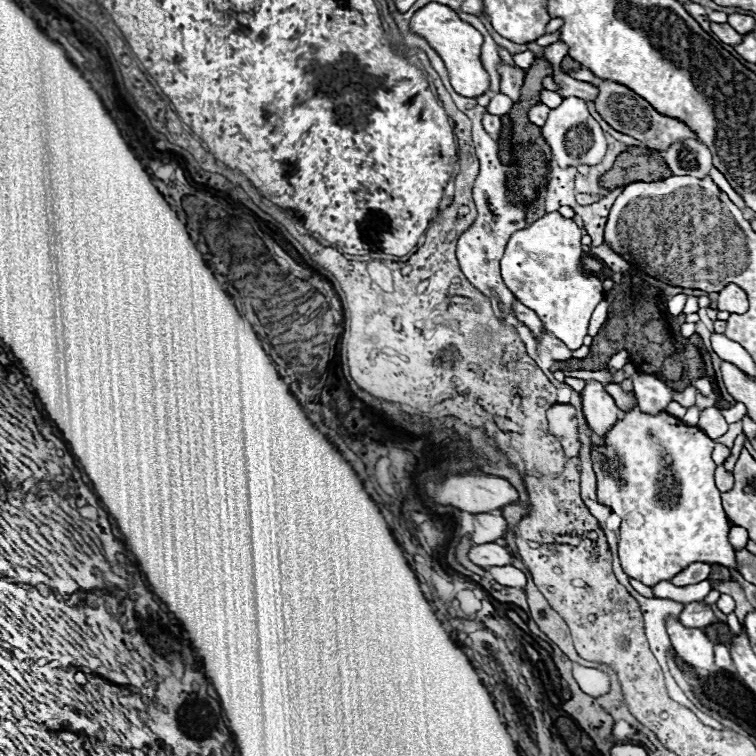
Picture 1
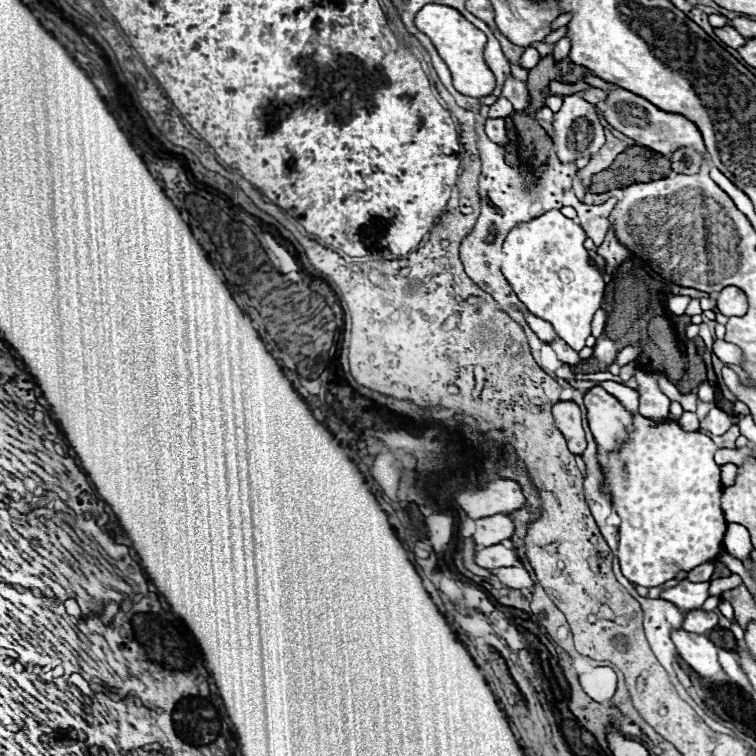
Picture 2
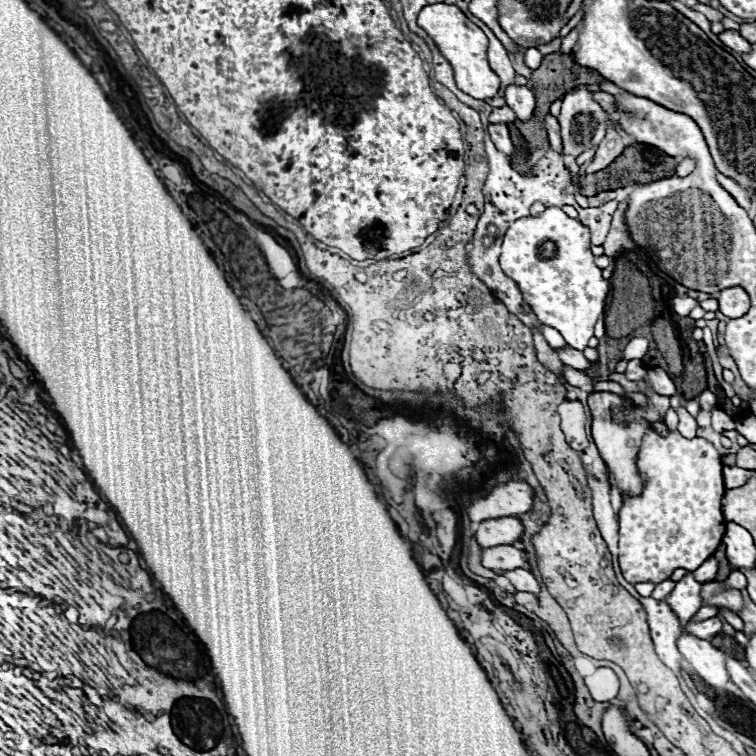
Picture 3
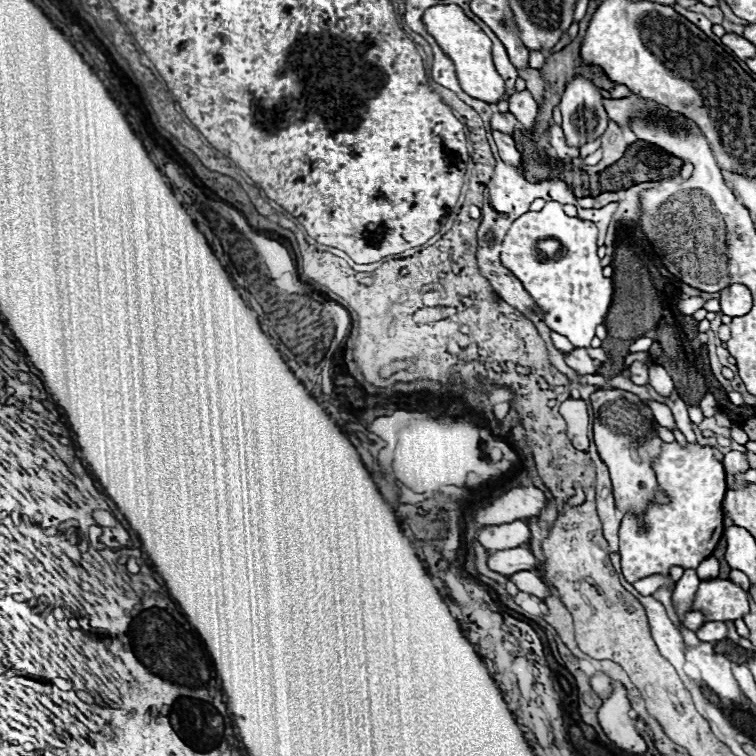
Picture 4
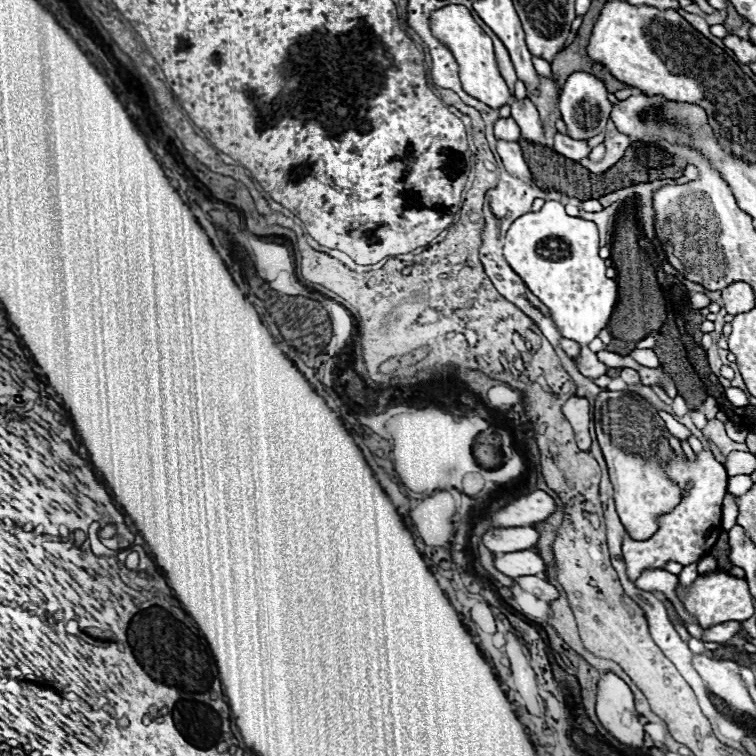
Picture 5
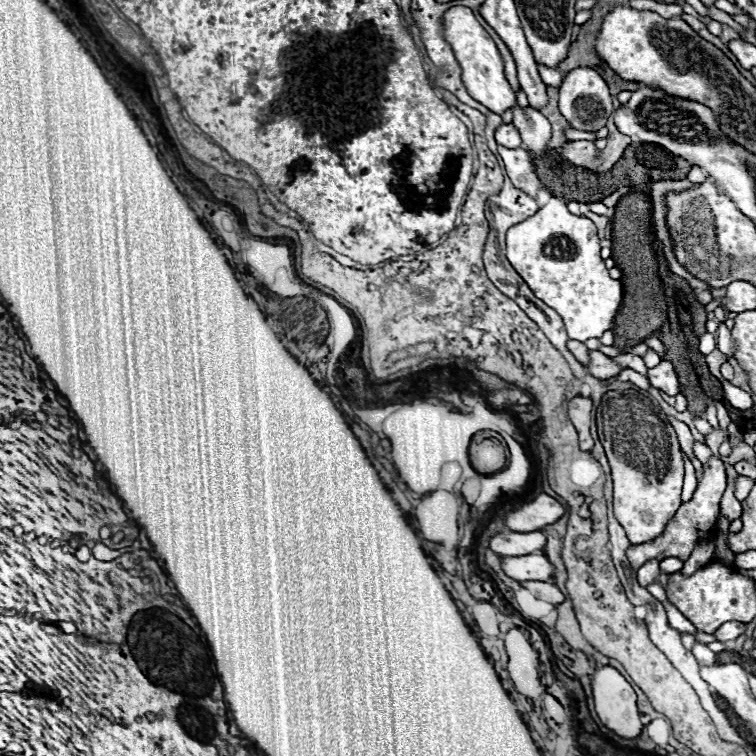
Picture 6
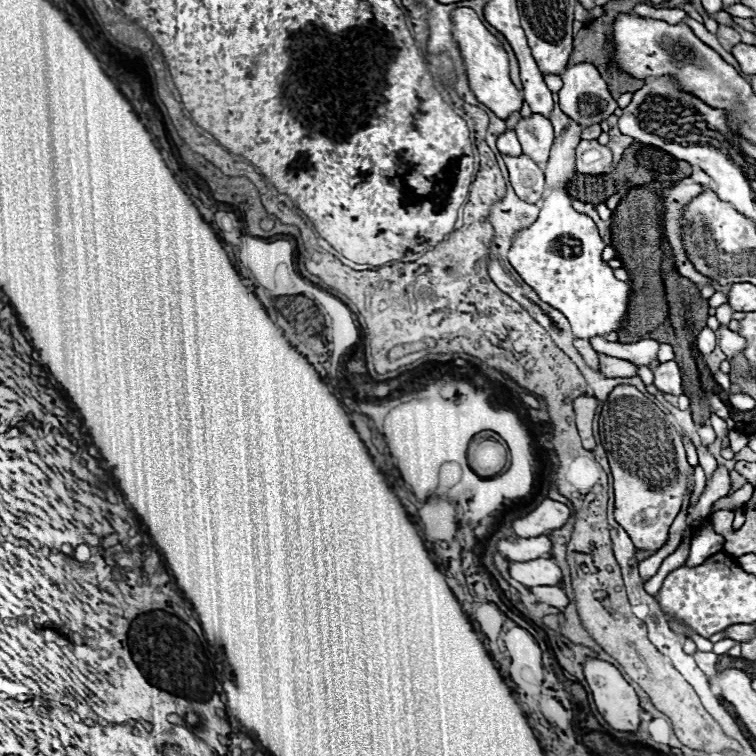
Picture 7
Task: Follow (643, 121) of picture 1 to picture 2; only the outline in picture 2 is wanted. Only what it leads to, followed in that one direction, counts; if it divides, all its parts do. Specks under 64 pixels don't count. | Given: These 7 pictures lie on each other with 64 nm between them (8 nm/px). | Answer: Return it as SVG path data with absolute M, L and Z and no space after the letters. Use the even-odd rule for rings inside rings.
M612 86L606 92L606 100L598 102L598 108L610 126L630 136L638 144L644 144L646 148L652 148L660 154L674 152L676 148L682 148L684 144L692 144L694 148L700 148L700 152L706 150L698 128L690 120L684 120L684 116L676 116L670 112L660 112L654 104L648 104L648 100L644 100L642 96L636 96L634 92L628 92L620 86Z

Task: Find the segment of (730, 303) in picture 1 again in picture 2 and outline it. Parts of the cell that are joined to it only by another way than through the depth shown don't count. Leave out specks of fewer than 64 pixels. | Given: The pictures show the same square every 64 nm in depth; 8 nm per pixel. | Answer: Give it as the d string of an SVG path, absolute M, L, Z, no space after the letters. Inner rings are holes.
M726 286L718 296L718 310L726 316L744 316L744 312L748 310L744 292L736 286Z

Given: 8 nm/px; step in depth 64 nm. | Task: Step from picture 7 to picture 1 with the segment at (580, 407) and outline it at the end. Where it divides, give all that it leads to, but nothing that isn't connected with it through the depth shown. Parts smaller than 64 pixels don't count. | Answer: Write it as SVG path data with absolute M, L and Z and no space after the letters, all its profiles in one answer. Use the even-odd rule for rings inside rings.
M554 404L548 410L548 430L558 438L568 458L578 456L580 442L578 442L578 420L574 406Z

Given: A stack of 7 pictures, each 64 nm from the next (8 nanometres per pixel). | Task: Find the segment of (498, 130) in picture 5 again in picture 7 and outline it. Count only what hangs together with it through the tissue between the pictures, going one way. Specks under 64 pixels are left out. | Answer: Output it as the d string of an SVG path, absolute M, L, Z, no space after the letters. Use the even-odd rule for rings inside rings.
M504 130L504 132L498 136L496 144L498 144L498 150L500 150L502 154L508 152L508 154L514 154L514 156L516 156L516 154L522 152L522 150L520 150L520 142L518 142L514 130Z

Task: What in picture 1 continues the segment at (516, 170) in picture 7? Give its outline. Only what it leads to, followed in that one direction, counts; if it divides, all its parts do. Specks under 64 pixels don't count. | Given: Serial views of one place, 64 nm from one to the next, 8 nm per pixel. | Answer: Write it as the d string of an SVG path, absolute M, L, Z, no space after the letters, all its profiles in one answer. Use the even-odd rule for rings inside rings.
M484 112L484 118L482 118L482 124L484 124L484 128L486 128L486 132L494 138L494 140L498 140L498 136L500 136L500 118L498 116L492 116L492 114L488 114L488 112Z

